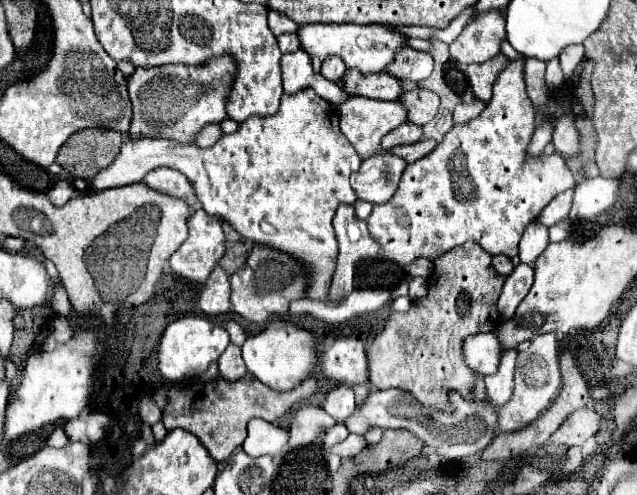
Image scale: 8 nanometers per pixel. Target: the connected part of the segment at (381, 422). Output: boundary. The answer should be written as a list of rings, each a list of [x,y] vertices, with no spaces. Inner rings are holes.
[[[399,388],[373,390],[369,398],[363,402],[363,406],[345,420],[345,426],[349,432],[359,435],[365,435],[369,426],[405,428],[413,432],[423,442],[425,448],[439,454],[447,462],[465,462],[467,458],[473,458],[489,444],[489,428],[497,426],[497,410],[487,396],[483,400],[479,398],[469,400],[469,398],[463,398],[459,392],[449,392],[447,396],[451,402],[451,412],[443,412],[443,410],[431,412],[427,406],[423,408],[419,400],[415,400],[405,390],[399,390]]]

